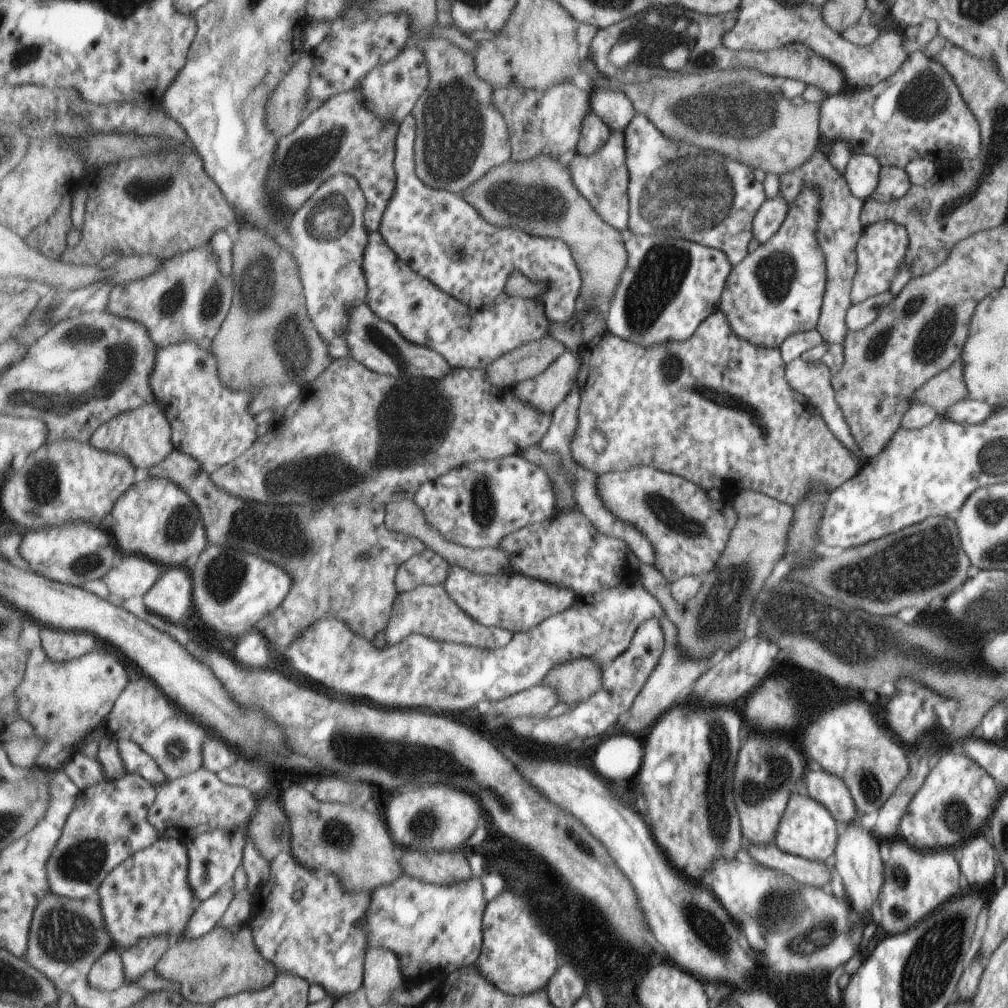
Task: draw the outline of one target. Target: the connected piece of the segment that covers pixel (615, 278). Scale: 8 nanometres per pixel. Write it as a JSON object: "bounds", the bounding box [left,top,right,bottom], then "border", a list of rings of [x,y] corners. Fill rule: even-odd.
{"bounds":[463,156,628,319],"border":[[[543,156],[519,163],[511,159],[493,167],[463,195],[492,225],[521,229],[536,237],[561,239],[570,245],[583,279],[577,301],[579,305],[588,304],[594,313],[592,319],[611,308],[627,268],[628,250],[621,231],[599,216],[590,200],[575,186],[568,164],[562,162]]]}

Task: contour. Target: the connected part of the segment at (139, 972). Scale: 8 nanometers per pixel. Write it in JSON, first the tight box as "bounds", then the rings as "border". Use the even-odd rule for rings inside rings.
{"bounds":[121,934,171,988],"border":[[[166,934],[143,937],[128,949],[121,950],[125,964],[125,974],[128,976],[127,988],[138,986],[138,980],[149,969],[155,969],[164,952],[171,946]]]}

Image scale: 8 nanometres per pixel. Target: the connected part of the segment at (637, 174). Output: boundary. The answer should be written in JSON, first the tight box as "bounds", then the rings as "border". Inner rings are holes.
{"bounds":[624,114,767,267],"border":[[[642,114],[635,115],[624,132],[627,166],[630,172],[630,222],[628,235],[673,234],[700,245],[724,252],[731,267],[751,252],[754,218],[767,200],[767,188],[755,180],[754,169],[734,163],[713,150],[687,148],[686,143],[670,141],[654,128]]]}

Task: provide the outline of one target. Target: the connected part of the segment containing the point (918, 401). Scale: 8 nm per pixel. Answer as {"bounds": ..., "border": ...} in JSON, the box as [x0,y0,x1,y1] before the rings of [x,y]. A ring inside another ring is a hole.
{"bounds":[913,357,966,415],"border":[[[957,357],[945,371],[938,372],[927,382],[924,382],[915,392],[913,405],[927,405],[936,410],[937,415],[949,408],[952,404],[966,396],[966,388],[962,375],[962,362]]]}

